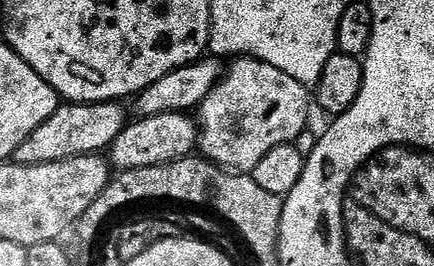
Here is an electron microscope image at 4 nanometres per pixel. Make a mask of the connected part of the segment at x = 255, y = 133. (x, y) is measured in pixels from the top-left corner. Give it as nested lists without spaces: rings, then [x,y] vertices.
[[[239,58],[232,64],[235,65],[226,69],[219,85],[197,109],[197,148],[212,164],[224,170],[251,174],[269,150],[300,139],[298,136],[307,128],[307,111],[311,104],[313,108],[313,100],[308,85],[289,78],[277,66],[250,58]]]

